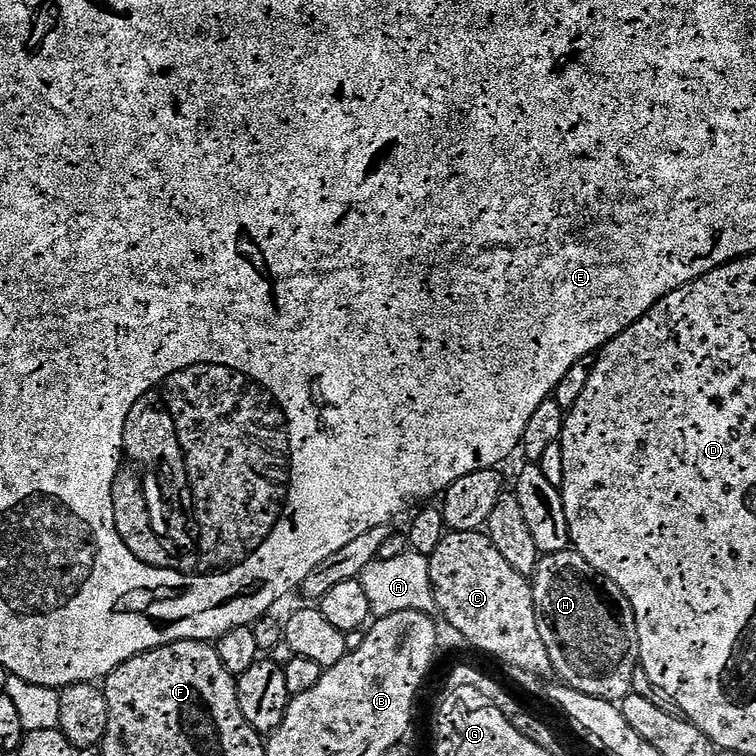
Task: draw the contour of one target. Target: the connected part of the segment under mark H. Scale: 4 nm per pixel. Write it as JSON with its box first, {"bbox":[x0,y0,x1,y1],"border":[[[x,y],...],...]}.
{"bbox":[530,550,614,697],"border":[[[575,550],[541,555],[530,583],[536,629],[552,662],[552,672],[574,690],[607,697],[614,688],[608,680],[608,603],[614,599],[612,585]]]}

